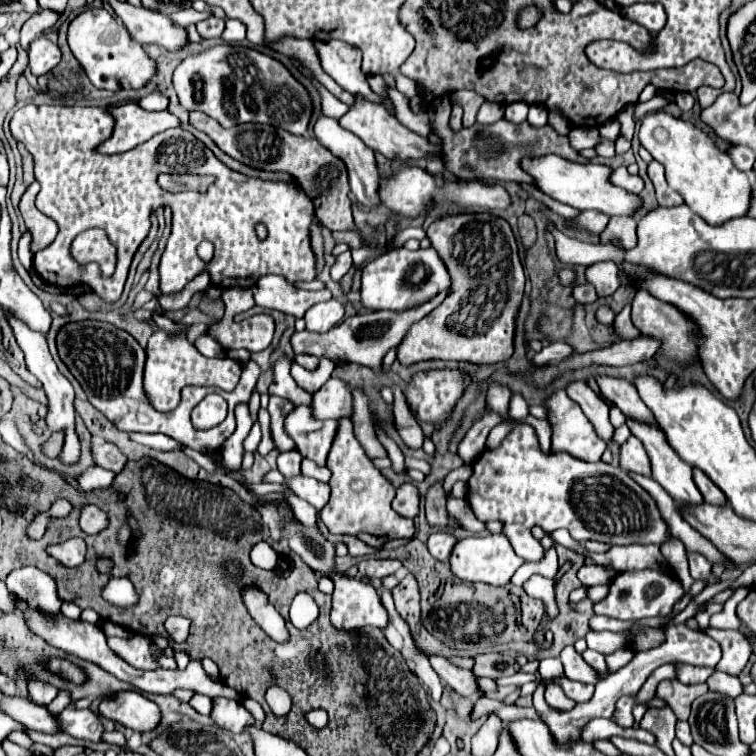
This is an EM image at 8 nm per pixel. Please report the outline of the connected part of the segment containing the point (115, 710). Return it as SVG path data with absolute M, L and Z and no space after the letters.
M121 691L99 705L99 713L133 731L153 731L161 721L161 709L139 691Z

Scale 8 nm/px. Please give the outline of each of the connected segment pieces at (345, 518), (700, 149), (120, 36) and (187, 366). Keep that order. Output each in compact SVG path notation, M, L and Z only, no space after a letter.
M347 417L337 419L339 427L327 457L327 467L331 469L331 499L321 511L321 521L335 535L353 535L367 545L381 549L387 541L397 537L413 537L415 525L413 519L405 519L391 509L391 501L395 497L393 485L381 475L379 469L373 467L369 457L365 455L361 443L353 435L353 425Z
M651 113L643 119L639 129L641 145L665 167L667 181L675 187L685 203L710 225L745 215L751 207L751 179L741 173L731 159L709 139L707 133L697 129L693 123L681 121L667 113Z
M91 7L79 13L69 23L67 41L71 53L81 63L85 75L97 89L107 89L107 91L141 89L157 75L155 59L151 59L145 53L145 49L129 35L125 25L103 7Z
M160 329L149 338L147 345L147 361L145 361L145 393L157 411L173 411L179 405L181 389L185 385L213 385L223 391L235 389L241 375L241 363L229 357L207 358L201 355L186 335L170 337Z

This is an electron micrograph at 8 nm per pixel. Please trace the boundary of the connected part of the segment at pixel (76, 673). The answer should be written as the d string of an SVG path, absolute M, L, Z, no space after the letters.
M51 659L51 661L49 661L49 667L51 667L53 671L57 671L57 673L63 673L67 679L71 679L71 681L75 681L75 683L83 683L83 681L85 681L83 671L81 671L79 667L75 667L75 665L71 665L69 661Z

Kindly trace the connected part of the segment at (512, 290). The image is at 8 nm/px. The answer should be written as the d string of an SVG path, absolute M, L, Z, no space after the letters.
M487 213L449 215L429 225L427 239L445 263L451 287L439 307L411 325L397 349L397 359L403 365L423 359L471 363L507 361L513 355L515 319L525 287L523 265L509 223Z

